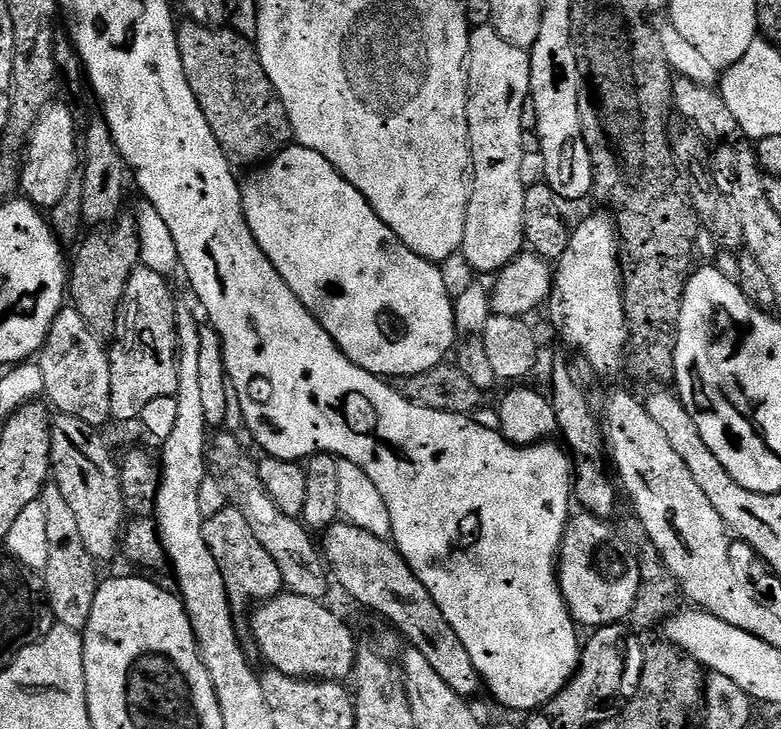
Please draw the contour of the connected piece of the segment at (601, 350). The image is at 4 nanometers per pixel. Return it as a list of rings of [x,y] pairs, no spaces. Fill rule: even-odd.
[[[600,210],[597,216],[588,216],[580,225],[571,229],[572,237],[566,246],[566,254],[562,254],[559,260],[554,264],[554,277],[552,284],[552,297],[546,302],[546,309],[552,315],[552,324],[556,328],[560,328],[560,340],[568,348],[573,348],[576,352],[581,352],[588,359],[588,364],[600,376],[616,376],[620,372],[620,363],[626,360],[628,352],[628,318],[624,309],[624,278],[620,267],[620,257],[622,255],[622,245],[620,243],[620,233],[616,230],[616,221],[607,211]]]

